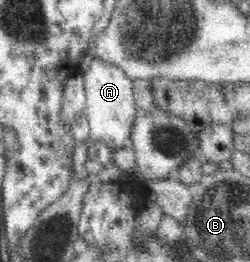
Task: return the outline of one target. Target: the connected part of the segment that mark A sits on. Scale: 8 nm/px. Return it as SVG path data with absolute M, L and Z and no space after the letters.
M99 58L85 60L81 75L87 108L83 113L89 122L90 137L111 149L130 144L133 118L138 109L131 94L130 78L117 65Z

